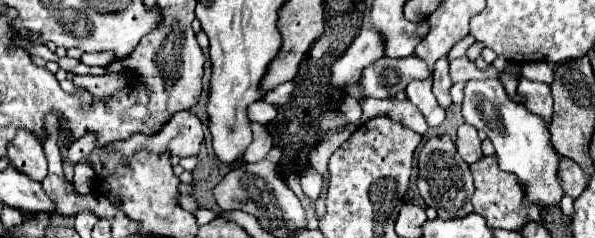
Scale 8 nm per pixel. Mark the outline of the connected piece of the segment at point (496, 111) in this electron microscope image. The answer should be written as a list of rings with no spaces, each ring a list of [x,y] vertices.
[[[471,80],[465,86],[463,118],[477,130],[483,130],[495,146],[495,156],[505,172],[517,176],[525,186],[525,202],[539,208],[551,208],[565,196],[559,178],[559,154],[549,142],[549,122],[543,116],[529,112],[523,104],[509,100],[499,80]]]

